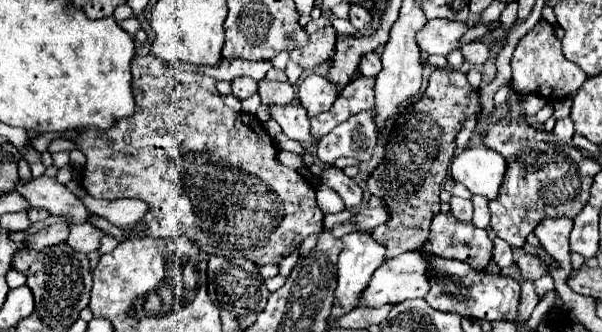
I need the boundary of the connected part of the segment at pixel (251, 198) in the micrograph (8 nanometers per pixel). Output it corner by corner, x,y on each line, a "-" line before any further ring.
146,55
132,61
132,87
136,99
136,113
132,117
120,119
106,131
84,129
76,141
88,159
82,185
92,197
142,199
150,205
144,217
148,237
186,235
208,255
248,255
258,267
266,263
278,265
308,235
324,229
324,213
316,207
316,189
298,171
278,161
272,137
258,125
260,121
254,115
236,113
226,107
212,77
168,69
154,55

